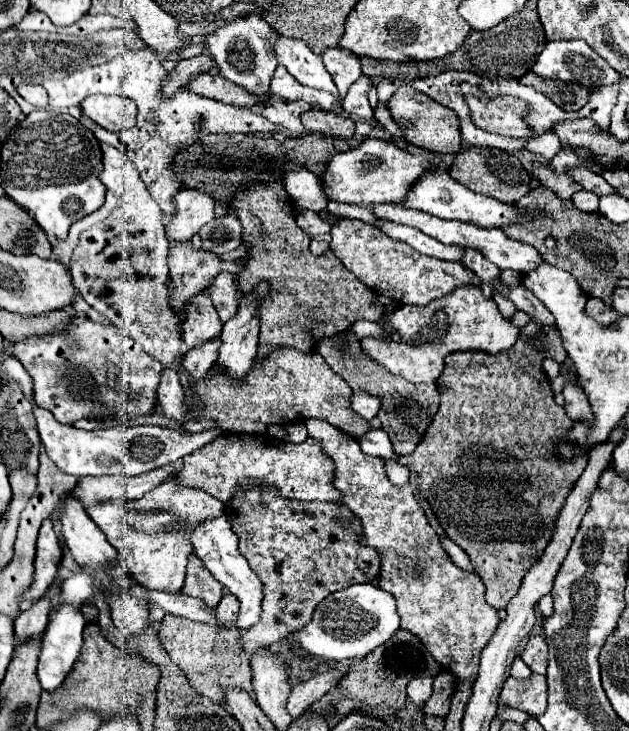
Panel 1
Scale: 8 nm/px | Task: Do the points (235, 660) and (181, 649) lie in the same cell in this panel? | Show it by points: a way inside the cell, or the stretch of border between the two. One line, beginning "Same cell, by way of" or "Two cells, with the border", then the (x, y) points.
Same cell, by way of (187, 656)

